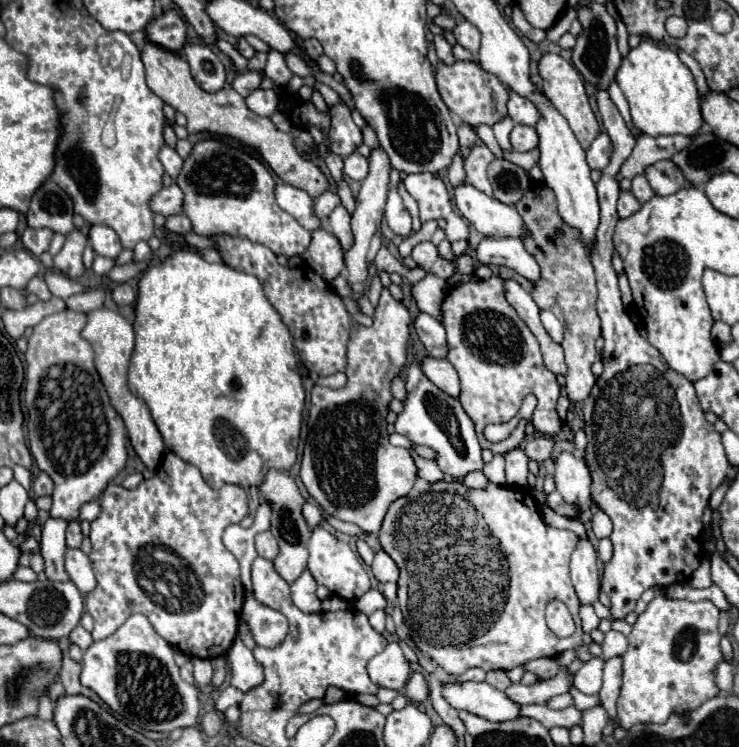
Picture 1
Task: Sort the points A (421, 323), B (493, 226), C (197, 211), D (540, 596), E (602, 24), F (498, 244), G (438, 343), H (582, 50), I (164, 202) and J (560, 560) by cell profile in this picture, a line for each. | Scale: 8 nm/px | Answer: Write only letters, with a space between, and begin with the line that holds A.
A G
B
C
D J
E H
F
I

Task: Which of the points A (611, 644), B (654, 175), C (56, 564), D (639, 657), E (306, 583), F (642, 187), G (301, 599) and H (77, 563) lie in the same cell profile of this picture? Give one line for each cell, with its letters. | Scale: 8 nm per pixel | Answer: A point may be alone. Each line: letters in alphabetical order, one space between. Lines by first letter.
A
B
C
D
E G
F
H

